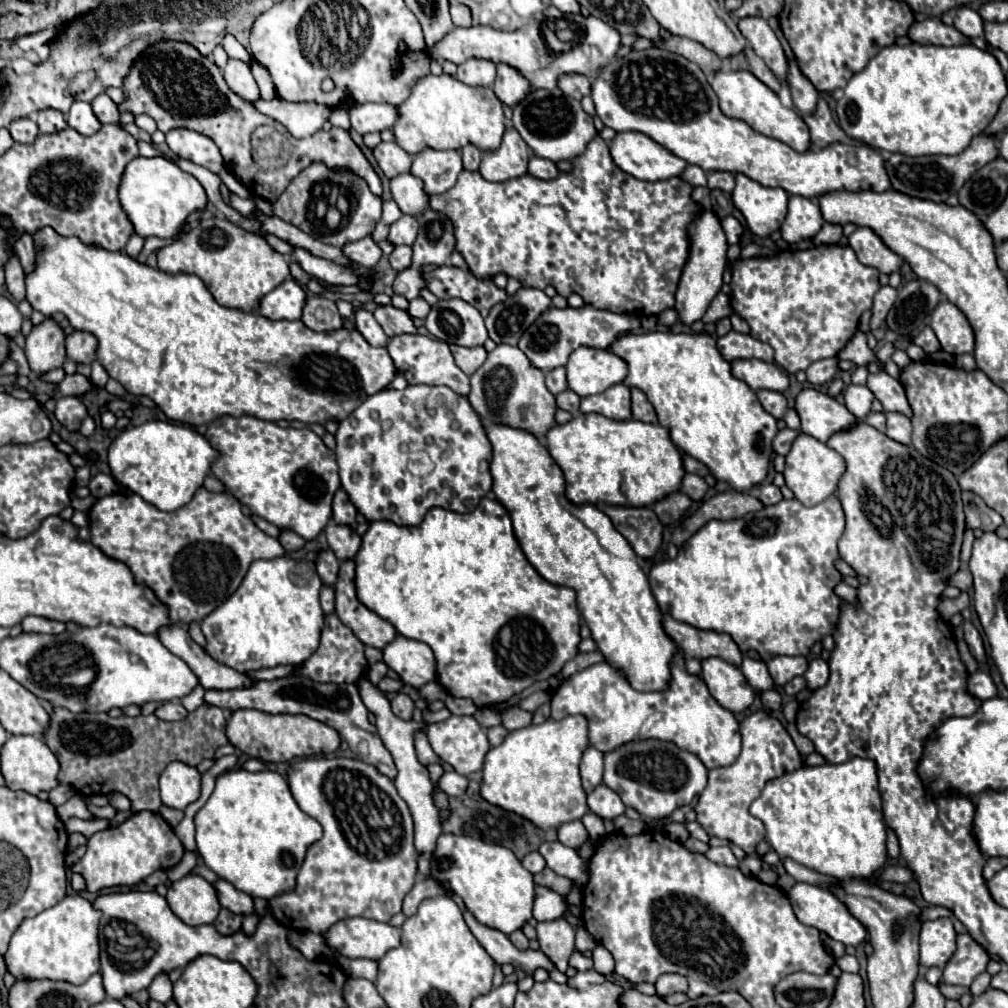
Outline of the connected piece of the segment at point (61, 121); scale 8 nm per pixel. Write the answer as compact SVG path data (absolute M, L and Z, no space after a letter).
M49 108L49 110L39 112L37 126L39 126L41 134L55 134L55 132L67 128L67 120L65 120L65 116L61 112Z

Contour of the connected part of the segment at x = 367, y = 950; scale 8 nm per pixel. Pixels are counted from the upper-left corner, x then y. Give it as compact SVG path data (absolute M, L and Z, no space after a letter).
M347 918L337 922L335 926L329 928L327 934L323 934L327 944L335 950L339 950L347 958L369 958L369 960L379 960L387 950L393 950L399 946L399 928L387 924L387 922L377 922L369 918Z

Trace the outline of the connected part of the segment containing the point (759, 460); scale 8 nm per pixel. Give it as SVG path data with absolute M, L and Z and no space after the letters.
M629 332L619 336L607 350L627 362L629 374L623 384L641 390L647 396L657 412L659 424L671 430L671 440L675 446L703 462L717 480L725 480L735 490L745 492L767 476L767 468L773 458L771 442L779 430L777 420L763 410L755 392L743 380L737 380L731 374L731 364L721 358L717 340L713 336L693 332Z

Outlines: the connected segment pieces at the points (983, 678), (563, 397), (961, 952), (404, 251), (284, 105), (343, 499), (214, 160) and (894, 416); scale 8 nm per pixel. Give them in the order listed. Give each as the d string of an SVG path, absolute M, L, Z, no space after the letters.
M977 670L975 674L969 676L969 692L979 700L991 700L997 696L997 686L989 672Z
M565 390L565 392L557 394L555 398L557 398L557 406L559 406L561 410L571 412L573 416L579 414L579 400L581 400L581 398L579 398L573 390Z
M961 932L957 936L957 952L943 970L943 982L971 986L971 982L987 970L989 960L991 956L987 954L987 950L979 942L975 942L969 932Z
M395 246L389 262L391 262L391 266L393 266L395 270L401 272L401 270L405 270L405 268L411 264L411 256L413 256L411 246Z
M273 98L269 102L255 100L255 110L267 114L269 118L281 122L295 138L307 138L315 134L325 120L329 120L333 108L315 102L287 102L283 98Z
M337 490L335 498L333 498L333 522L353 526L355 516L357 516L357 508L349 500L349 496L343 490Z
M187 128L169 130L167 132L167 146L179 158L191 160L203 168L209 168L215 174L219 174L225 168L223 156L219 154L219 148L215 146L215 142L195 130L187 130Z
M885 412L887 418L887 436L901 442L911 444L911 420L899 412Z

